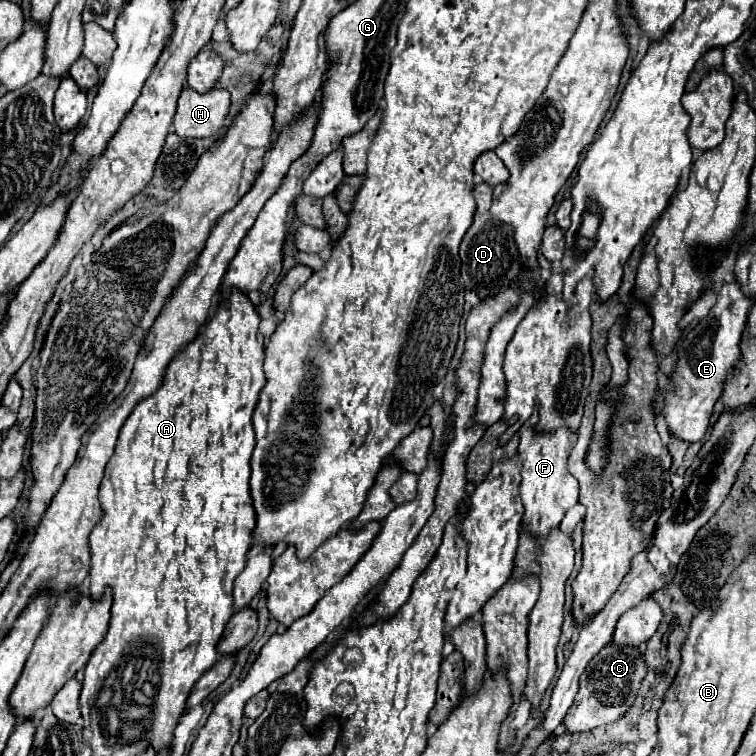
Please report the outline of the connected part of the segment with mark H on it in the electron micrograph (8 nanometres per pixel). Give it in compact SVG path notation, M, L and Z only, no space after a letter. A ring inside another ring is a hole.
M184 88L178 98L174 116L174 132L182 138L206 138L218 134L230 112L230 92L212 88L198 94L194 88Z

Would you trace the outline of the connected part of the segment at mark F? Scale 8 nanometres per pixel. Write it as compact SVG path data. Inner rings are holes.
M534 410L532 418L522 424L518 430L520 444L518 444L518 456L522 460L522 482L520 482L520 496L522 504L526 508L522 518L522 528L530 532L534 538L548 536L550 530L558 528L564 512L578 502L578 480L568 470L568 456L570 448L576 444L576 432L570 430L556 430L554 434L538 434L534 430L534 424L538 420L538 412Z

